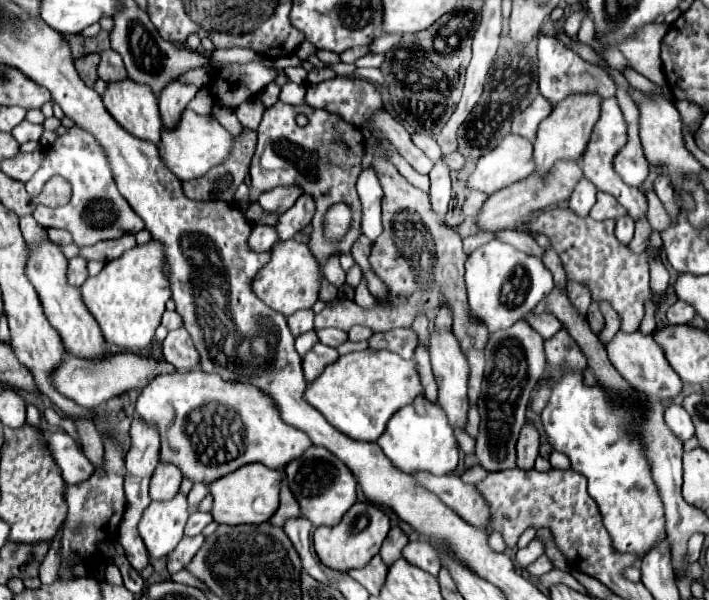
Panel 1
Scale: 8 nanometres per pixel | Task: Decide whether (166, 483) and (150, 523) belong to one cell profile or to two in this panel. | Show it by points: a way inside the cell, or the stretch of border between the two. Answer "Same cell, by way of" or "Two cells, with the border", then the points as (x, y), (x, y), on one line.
Two cells, with the border (152, 500), (164, 501), (174, 499), (175, 495), (177, 495), (177, 493), (180, 490)

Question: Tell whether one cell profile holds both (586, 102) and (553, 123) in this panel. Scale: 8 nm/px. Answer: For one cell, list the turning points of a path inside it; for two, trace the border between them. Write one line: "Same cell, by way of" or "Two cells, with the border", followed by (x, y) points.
Same cell, by way of (575, 116)

